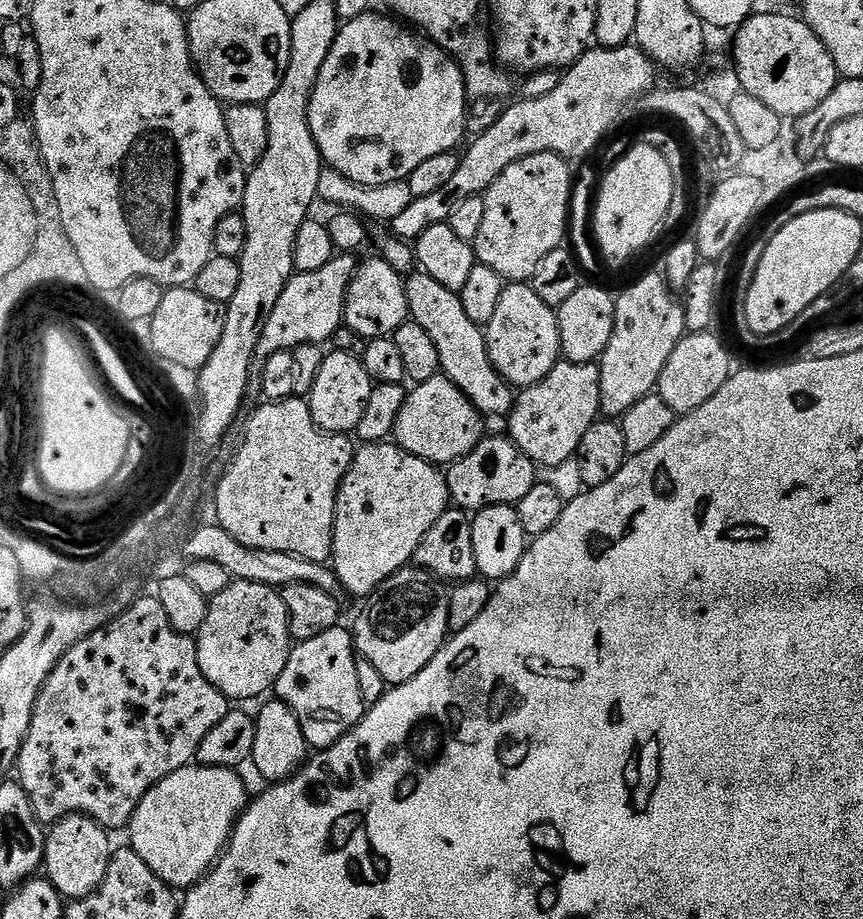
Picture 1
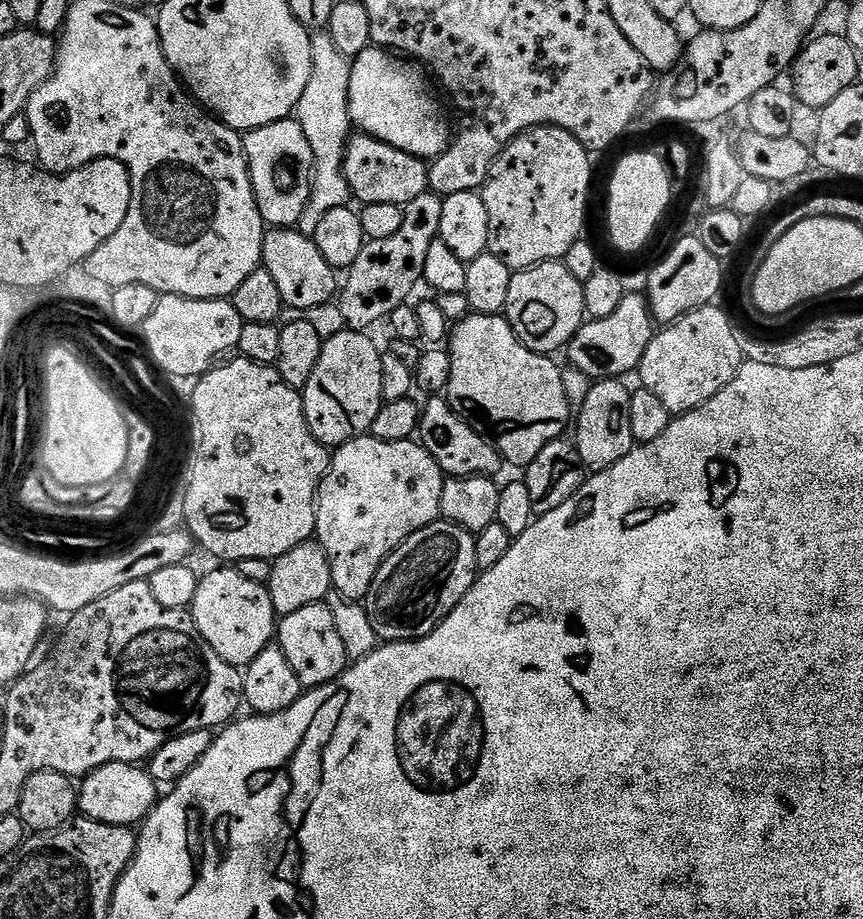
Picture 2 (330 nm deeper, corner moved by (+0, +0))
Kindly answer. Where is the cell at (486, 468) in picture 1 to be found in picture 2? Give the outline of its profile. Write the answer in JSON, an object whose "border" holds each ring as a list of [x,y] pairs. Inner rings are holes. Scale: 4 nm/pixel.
{"border":[[[432,398],[427,405],[423,405],[420,414],[420,426],[418,429],[419,443],[438,462],[438,466],[444,471],[445,477],[449,476],[492,476],[502,467],[500,451],[488,441],[487,436],[478,434],[464,421],[449,405],[447,399]]]}

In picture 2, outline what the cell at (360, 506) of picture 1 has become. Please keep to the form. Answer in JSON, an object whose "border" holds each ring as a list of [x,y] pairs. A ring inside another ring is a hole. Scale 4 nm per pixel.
{"border":[[[365,434],[339,445],[331,453],[328,472],[321,480],[320,490],[316,494],[314,533],[322,550],[326,550],[333,589],[346,598],[363,601],[374,582],[374,574],[378,574],[388,555],[399,544],[406,542],[410,534],[441,519],[442,486],[445,479],[444,471],[436,459],[415,439],[386,442],[374,435]]]}

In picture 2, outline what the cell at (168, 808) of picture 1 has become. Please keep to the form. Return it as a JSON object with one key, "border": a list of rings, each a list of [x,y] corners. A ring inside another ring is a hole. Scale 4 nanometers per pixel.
{"border":[[[114,762],[95,768],[78,784],[78,808],[89,820],[107,824],[139,825],[152,813],[158,799],[158,785],[143,767]]]}

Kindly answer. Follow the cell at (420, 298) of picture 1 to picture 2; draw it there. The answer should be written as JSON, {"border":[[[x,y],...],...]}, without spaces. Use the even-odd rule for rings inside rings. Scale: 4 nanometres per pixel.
{"border":[[[472,312],[462,320],[455,321],[454,327],[451,329],[450,335],[446,341],[446,347],[450,354],[450,382],[446,389],[446,399],[448,405],[460,415],[475,432],[487,436],[488,441],[500,451],[501,461],[513,464],[520,470],[527,469],[530,462],[534,462],[534,458],[538,458],[538,454],[542,454],[542,450],[555,440],[561,439],[565,435],[564,427],[570,424],[570,409],[566,393],[562,386],[562,368],[556,365],[551,355],[535,352],[525,346],[518,338],[518,334],[514,334],[514,330],[510,326],[510,322],[503,315],[487,316],[481,312]]]}

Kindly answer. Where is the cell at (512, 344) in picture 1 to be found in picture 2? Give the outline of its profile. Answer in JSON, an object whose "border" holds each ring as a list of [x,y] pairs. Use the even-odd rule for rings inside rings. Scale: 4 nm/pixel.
{"border":[[[547,260],[532,268],[513,271],[503,315],[510,322],[514,334],[518,334],[530,350],[556,354],[559,348],[560,351],[567,349],[576,331],[586,322],[583,283],[558,260]]]}

